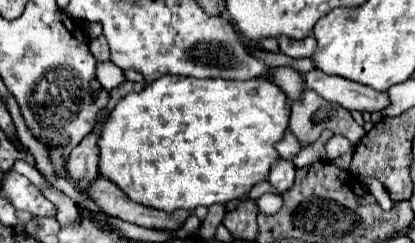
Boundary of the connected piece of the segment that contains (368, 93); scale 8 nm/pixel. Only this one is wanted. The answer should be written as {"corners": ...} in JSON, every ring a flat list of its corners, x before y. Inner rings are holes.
{"corners":[[309,70,305,74,305,84,313,88,319,96,325,100,341,104,345,110,359,110,359,112,381,112,391,102,389,96,383,92,377,92,375,88,369,88,365,84,357,84,351,80,345,80,341,76,329,76,317,70]]}

